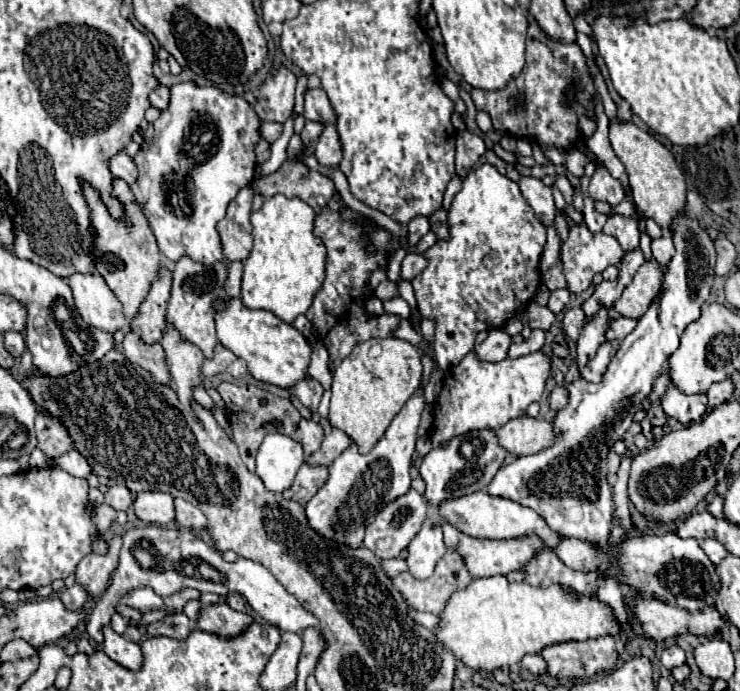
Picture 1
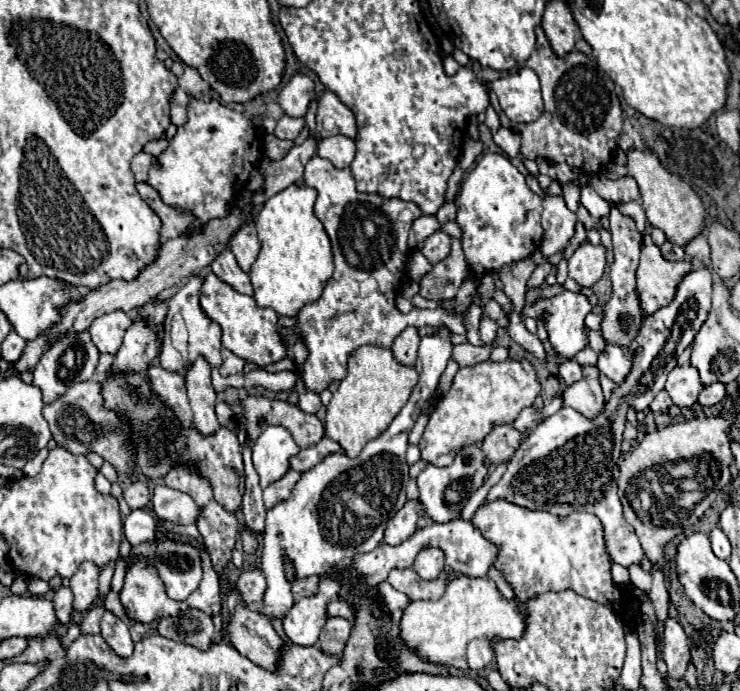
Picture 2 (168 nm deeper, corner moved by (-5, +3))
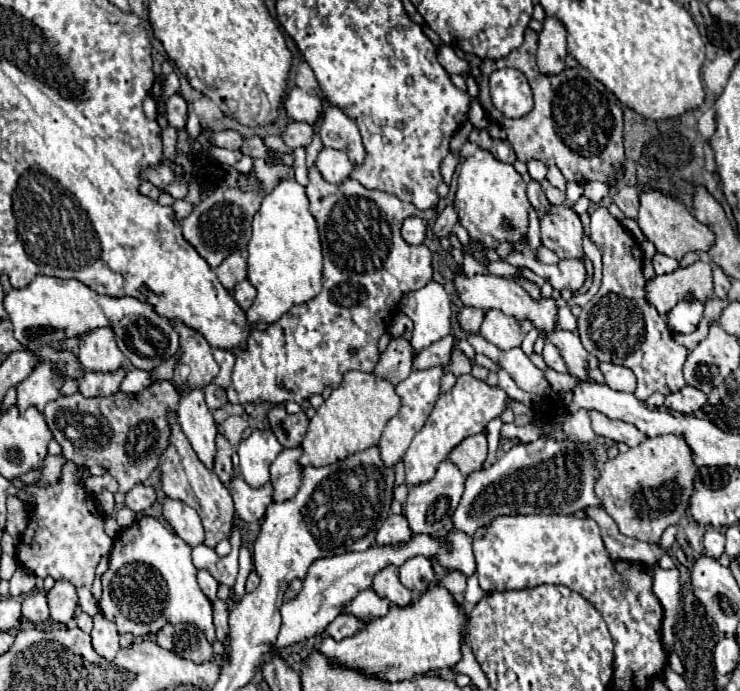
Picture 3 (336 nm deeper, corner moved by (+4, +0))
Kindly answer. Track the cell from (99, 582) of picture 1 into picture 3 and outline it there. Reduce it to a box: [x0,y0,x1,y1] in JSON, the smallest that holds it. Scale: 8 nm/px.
[47,580,77,624]

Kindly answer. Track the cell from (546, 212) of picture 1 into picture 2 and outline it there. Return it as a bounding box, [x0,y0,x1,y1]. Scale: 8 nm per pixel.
[540,195,578,257]

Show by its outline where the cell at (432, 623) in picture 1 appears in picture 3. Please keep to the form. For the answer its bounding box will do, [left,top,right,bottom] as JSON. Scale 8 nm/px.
[341,588,389,622]

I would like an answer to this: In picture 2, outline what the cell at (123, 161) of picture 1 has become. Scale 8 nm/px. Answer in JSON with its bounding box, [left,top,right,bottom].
[132,153,156,181]

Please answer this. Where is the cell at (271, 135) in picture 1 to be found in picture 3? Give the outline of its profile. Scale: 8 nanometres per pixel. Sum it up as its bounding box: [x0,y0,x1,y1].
[281,122,313,148]

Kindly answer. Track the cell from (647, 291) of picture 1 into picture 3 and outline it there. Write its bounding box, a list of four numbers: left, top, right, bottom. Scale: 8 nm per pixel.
[645,262,713,316]

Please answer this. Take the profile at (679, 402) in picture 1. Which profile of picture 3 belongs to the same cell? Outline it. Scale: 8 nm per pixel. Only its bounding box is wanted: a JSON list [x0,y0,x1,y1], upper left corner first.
[579,206,687,400]

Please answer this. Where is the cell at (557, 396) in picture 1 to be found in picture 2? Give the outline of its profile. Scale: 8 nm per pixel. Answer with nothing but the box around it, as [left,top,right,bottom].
[564,367,604,419]

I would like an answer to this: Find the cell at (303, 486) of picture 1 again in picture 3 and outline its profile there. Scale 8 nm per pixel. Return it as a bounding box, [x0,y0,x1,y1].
[231,478,273,522]

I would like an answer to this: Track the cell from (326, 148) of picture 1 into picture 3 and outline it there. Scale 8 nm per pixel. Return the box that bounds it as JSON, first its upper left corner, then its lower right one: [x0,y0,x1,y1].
[315,148,353,184]

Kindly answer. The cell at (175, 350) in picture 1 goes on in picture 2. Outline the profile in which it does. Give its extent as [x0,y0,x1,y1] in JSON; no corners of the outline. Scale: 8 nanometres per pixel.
[186,359,220,435]

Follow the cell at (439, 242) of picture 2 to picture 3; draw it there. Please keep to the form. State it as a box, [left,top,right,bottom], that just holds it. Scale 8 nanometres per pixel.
[433,206,457,240]

